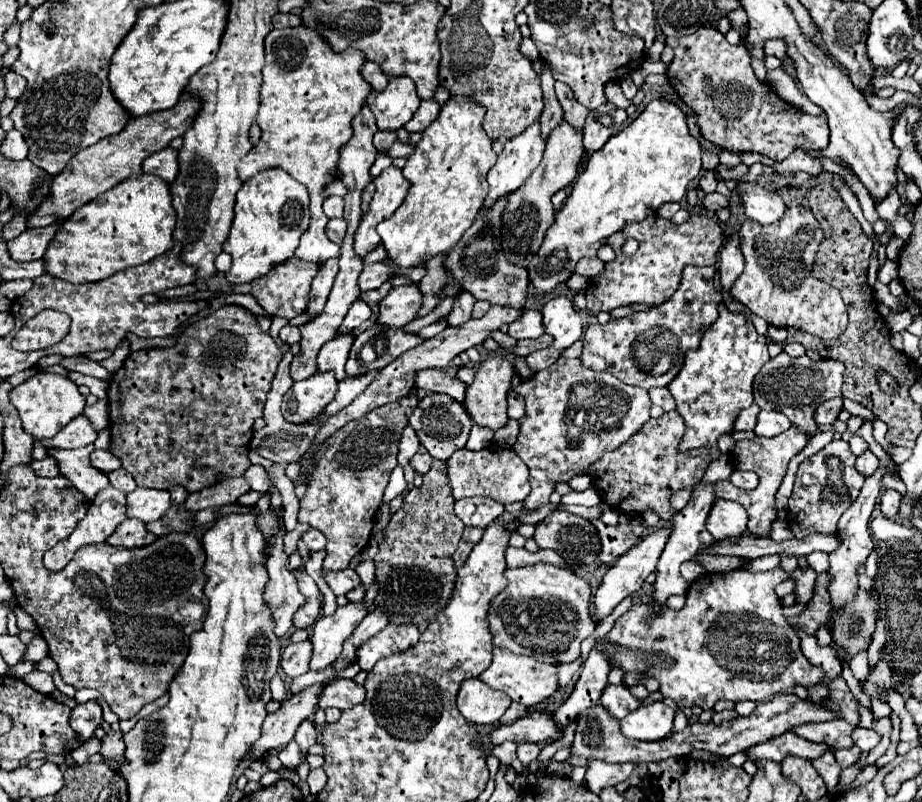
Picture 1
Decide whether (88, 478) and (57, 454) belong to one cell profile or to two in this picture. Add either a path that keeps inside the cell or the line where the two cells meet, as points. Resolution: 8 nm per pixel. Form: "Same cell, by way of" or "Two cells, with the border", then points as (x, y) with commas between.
Same cell, by way of (86, 474)

